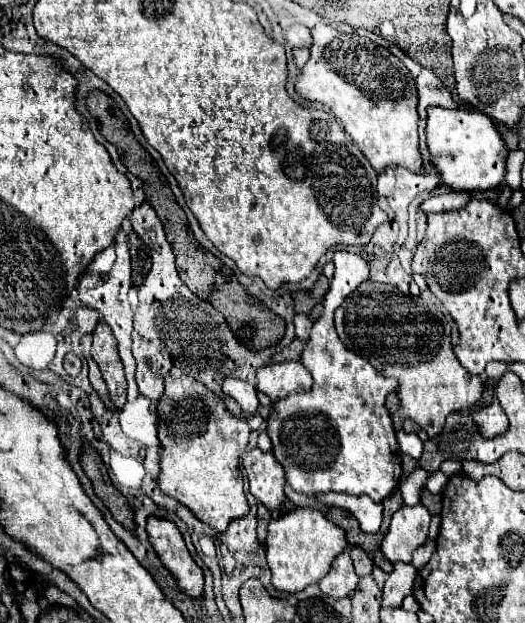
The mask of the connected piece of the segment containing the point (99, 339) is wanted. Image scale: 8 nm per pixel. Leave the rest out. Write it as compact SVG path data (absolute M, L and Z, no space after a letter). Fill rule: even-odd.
M97 324L93 330L93 348L91 348L93 360L99 364L103 378L107 382L111 402L121 408L125 404L125 392L127 392L127 380L123 372L123 364L117 352L117 340L113 332L109 332L107 324Z

